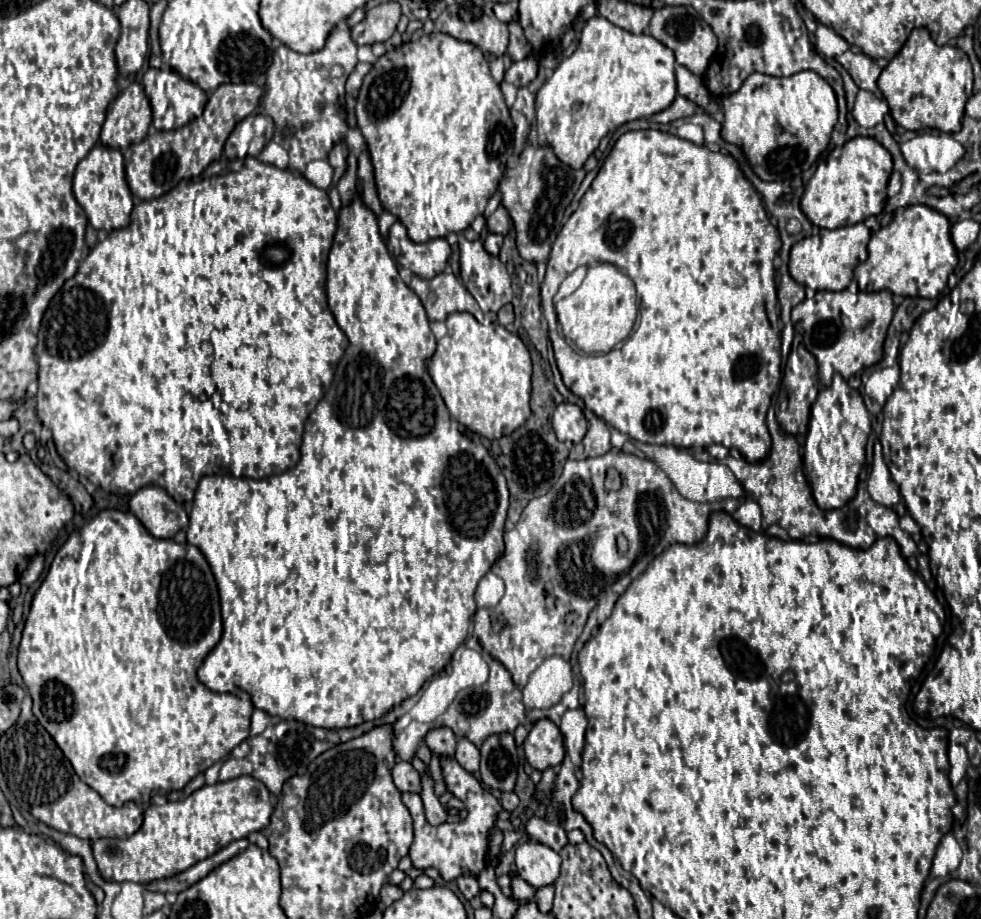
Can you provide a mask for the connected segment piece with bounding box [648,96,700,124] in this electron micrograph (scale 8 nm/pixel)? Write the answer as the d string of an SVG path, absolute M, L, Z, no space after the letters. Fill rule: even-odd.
M678 96L666 110L654 114L652 118L648 118L650 122L658 122L658 124L668 124L668 122L674 122L674 120L680 120L680 118L688 118L692 114L696 114L700 110L700 106L696 106L694 102Z

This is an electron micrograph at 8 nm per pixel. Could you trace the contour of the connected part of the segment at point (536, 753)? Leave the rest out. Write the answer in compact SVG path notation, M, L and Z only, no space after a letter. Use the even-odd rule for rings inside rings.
M538 720L524 740L524 754L532 768L546 770L562 764L564 760L564 744L558 726L552 720Z

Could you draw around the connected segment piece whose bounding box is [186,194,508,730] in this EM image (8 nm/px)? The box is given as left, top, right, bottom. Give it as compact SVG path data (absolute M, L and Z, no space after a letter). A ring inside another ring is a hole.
M356 194L348 206L338 210L338 230L334 234L328 256L326 294L328 306L338 326L348 336L350 346L346 348L336 368L330 390L324 394L306 422L298 464L284 474L262 480L236 478L230 474L204 476L196 488L194 508L190 512L190 528L186 536L188 544L200 548L214 572L224 622L222 640L198 668L198 680L212 692L232 692L234 688L240 688L250 694L250 700L256 708L268 712L270 716L278 716L282 720L298 720L326 730L338 730L386 716L394 706L414 696L426 680L444 670L454 650L464 644L476 614L474 590L480 578L504 554L508 486L502 470L482 444L480 436L452 420L442 396L428 376L424 360L430 358L436 350L436 338L430 330L428 316L420 304L420 298L402 282L398 266L388 254L380 234L378 218L364 204L360 194Z

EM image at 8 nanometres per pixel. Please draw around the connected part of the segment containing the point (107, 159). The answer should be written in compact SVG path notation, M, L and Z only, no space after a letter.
M98 142L90 154L80 160L80 164L76 166L74 172L74 184L72 184L74 196L78 200L78 204L84 208L88 222L96 228L96 230L118 230L118 228L126 228L130 224L130 212L132 212L132 194L124 176L124 156L120 150L116 148L108 148L102 142Z

